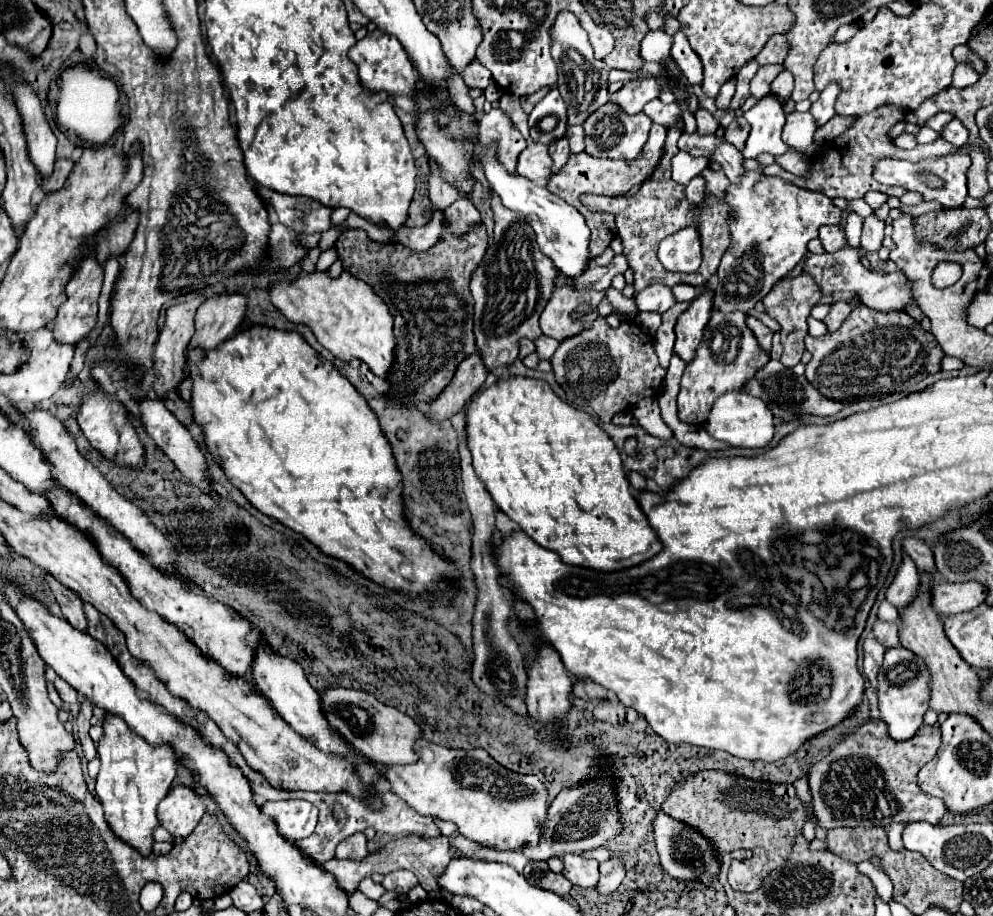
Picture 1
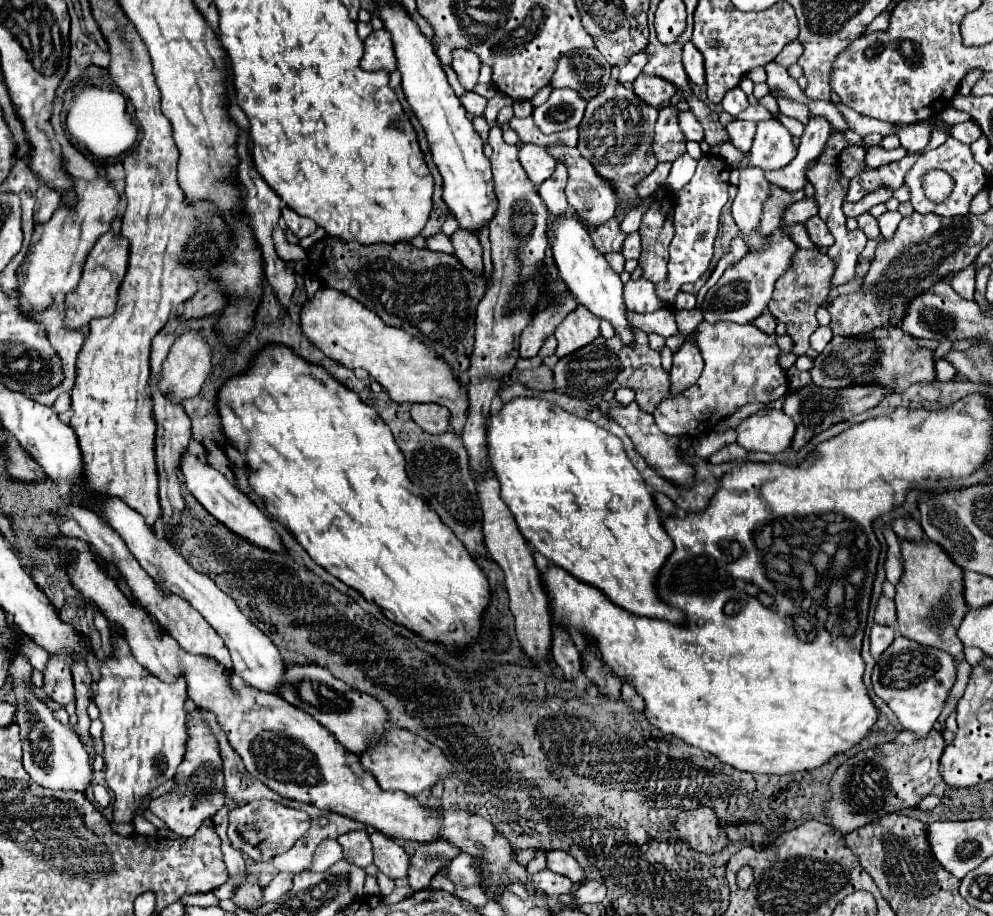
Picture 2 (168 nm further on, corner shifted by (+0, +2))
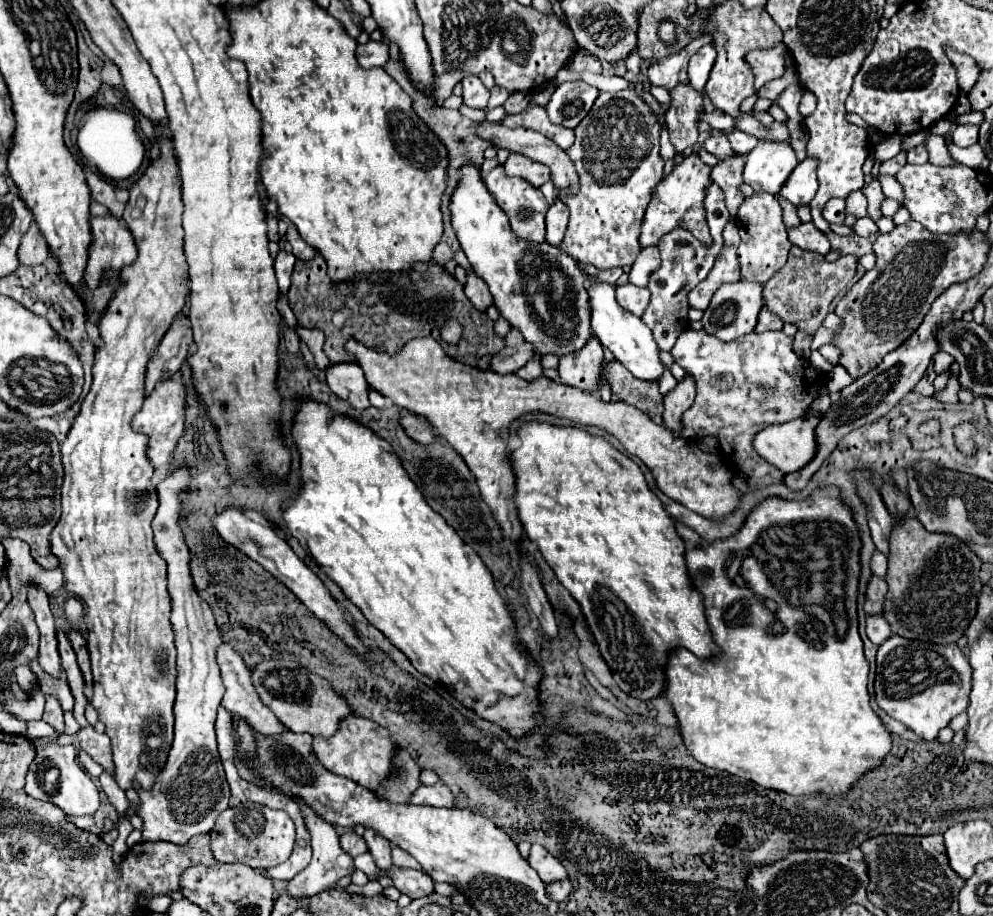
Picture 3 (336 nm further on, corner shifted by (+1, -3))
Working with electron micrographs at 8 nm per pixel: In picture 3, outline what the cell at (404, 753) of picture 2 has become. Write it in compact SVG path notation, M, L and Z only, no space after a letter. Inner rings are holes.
M348 715L346 719L340 721L340 727L332 737L324 739L320 735L314 735L312 745L314 755L330 773L352 779L354 783L370 791L374 791L382 783L382 777L386 777L386 773L390 773L390 757L394 753L394 741L390 739L390 733L382 725L370 719Z

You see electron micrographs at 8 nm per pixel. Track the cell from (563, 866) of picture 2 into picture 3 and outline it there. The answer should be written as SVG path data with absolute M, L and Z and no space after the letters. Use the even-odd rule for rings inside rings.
M534 843L530 847L530 855L526 857L528 865L540 875L540 879L544 883L552 883L552 881L562 881L568 879L566 877L566 869L562 869L562 863L558 863L556 857L552 857L542 845Z

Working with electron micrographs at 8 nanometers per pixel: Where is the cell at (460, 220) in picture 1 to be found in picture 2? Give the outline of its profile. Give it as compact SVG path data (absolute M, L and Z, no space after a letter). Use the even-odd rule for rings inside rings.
M457 228L451 236L451 244L455 248L455 256L461 260L463 266L471 268L475 274L483 274L483 260L481 260L481 244L473 230Z

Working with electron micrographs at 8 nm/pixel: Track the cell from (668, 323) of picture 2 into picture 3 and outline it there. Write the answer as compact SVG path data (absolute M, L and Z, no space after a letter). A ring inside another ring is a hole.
M688 329L686 333L682 333L682 337L678 337L672 349L672 357L676 359L676 363L684 367L684 371L696 381L696 399L682 417L682 421L686 423L686 429L692 427L696 437L714 435L720 443L720 449L726 461L730 461L738 469L738 473L746 477L748 487L754 491L774 483L782 483L784 479L780 469L776 469L774 465L770 465L766 459L762 459L756 453L752 445L754 437L768 425L786 423L786 421L802 417L806 409L812 405L812 401L820 397L822 393L826 393L826 377L818 373L810 365L810 361L800 359L794 353L792 343L794 343L794 337L788 337L784 331L750 333L746 337L740 337L738 341L724 343L724 341L718 341L716 337L710 337L706 331Z

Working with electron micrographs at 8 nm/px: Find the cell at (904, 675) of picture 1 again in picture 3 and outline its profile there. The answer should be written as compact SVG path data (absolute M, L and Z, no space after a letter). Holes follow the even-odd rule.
M892 635L878 649L874 689L880 709L904 723L918 737L934 741L952 717L966 711L972 689L972 669L968 657L956 643L936 645Z

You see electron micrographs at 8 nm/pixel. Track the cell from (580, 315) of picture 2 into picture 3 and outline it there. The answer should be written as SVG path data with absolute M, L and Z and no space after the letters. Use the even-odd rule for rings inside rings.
M592 337L584 349L560 359L558 373L562 383L590 393L598 391L602 385L602 357L602 345L596 337Z

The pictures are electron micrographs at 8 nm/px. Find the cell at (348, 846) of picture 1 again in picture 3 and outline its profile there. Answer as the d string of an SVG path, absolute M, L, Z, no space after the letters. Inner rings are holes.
M354 831L344 833L344 835L340 837L340 845L342 845L342 849L344 849L348 855L352 855L352 857L362 855L362 853L366 853L366 851L368 851L368 847L366 847L364 839L362 839L360 835L356 835Z

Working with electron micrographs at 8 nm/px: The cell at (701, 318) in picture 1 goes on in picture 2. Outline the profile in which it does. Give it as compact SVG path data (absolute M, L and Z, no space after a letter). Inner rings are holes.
M693 332L681 344L681 348L673 352L673 368L671 368L673 394L679 394L687 390L689 384L695 384L695 380L701 376L701 370L703 370L703 358L699 346L695 344L695 332Z

